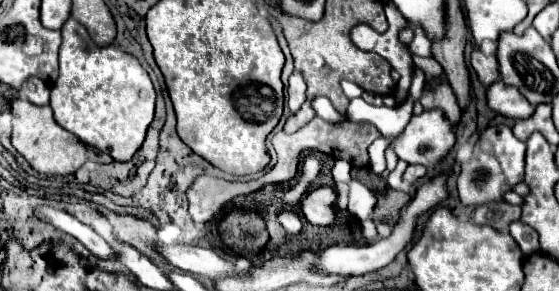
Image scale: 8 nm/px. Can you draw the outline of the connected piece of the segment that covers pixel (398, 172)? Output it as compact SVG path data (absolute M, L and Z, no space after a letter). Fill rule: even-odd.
M398 160L398 166L390 172L390 176L388 176L388 184L390 184L390 188L394 188L394 190L408 190L408 184L404 184L404 180L402 180L402 174L404 174L404 170L406 170L406 162L402 162L402 160Z

